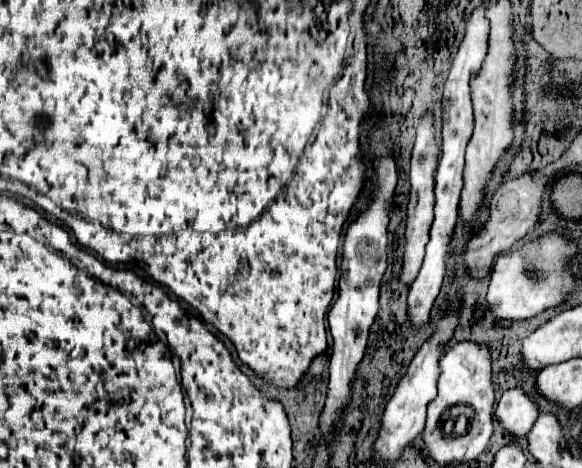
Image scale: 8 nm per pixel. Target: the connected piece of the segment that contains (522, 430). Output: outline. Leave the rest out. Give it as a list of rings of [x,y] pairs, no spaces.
[[[509,388],[507,392],[503,392],[495,414],[503,430],[517,438],[525,436],[535,424],[539,416],[539,404],[533,398],[529,398],[523,392],[523,388]]]

